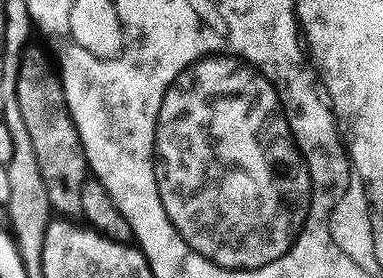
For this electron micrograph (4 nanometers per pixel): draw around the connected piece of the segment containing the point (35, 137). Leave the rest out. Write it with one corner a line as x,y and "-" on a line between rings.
29,46
20,53
20,69
16,75
18,110
22,110
22,122
26,122
26,131
30,133
53,213
60,218
76,218
82,210
82,186
90,178
88,159
78,126
66,106
60,73
50,63
49,53
41,48

